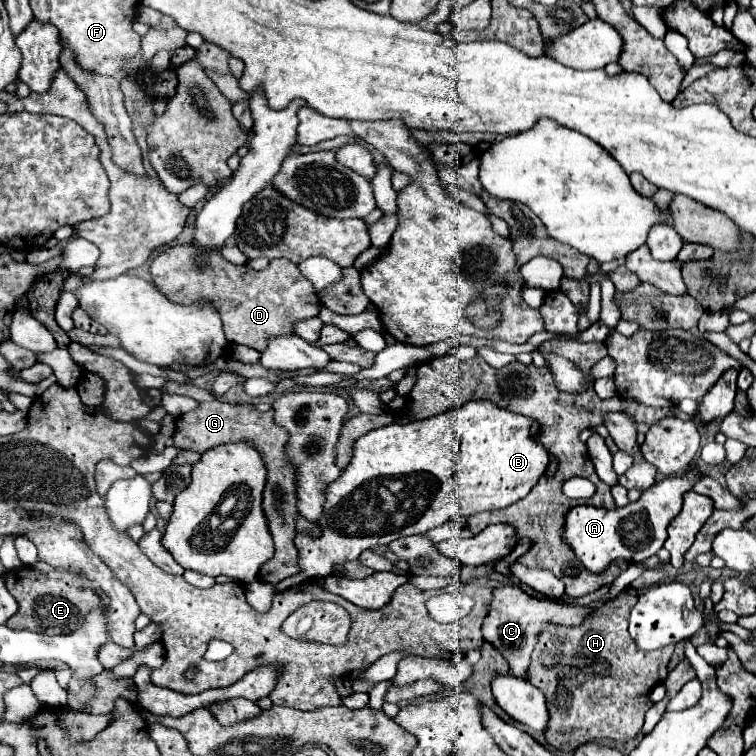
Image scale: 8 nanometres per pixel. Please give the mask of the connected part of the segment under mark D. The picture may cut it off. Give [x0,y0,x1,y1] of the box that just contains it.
[149,246,319,350]

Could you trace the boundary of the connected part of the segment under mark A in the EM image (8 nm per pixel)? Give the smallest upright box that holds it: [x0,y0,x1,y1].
[563,470,699,574]

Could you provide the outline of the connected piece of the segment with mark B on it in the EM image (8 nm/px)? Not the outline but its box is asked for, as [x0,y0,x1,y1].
[275,400,549,592]

